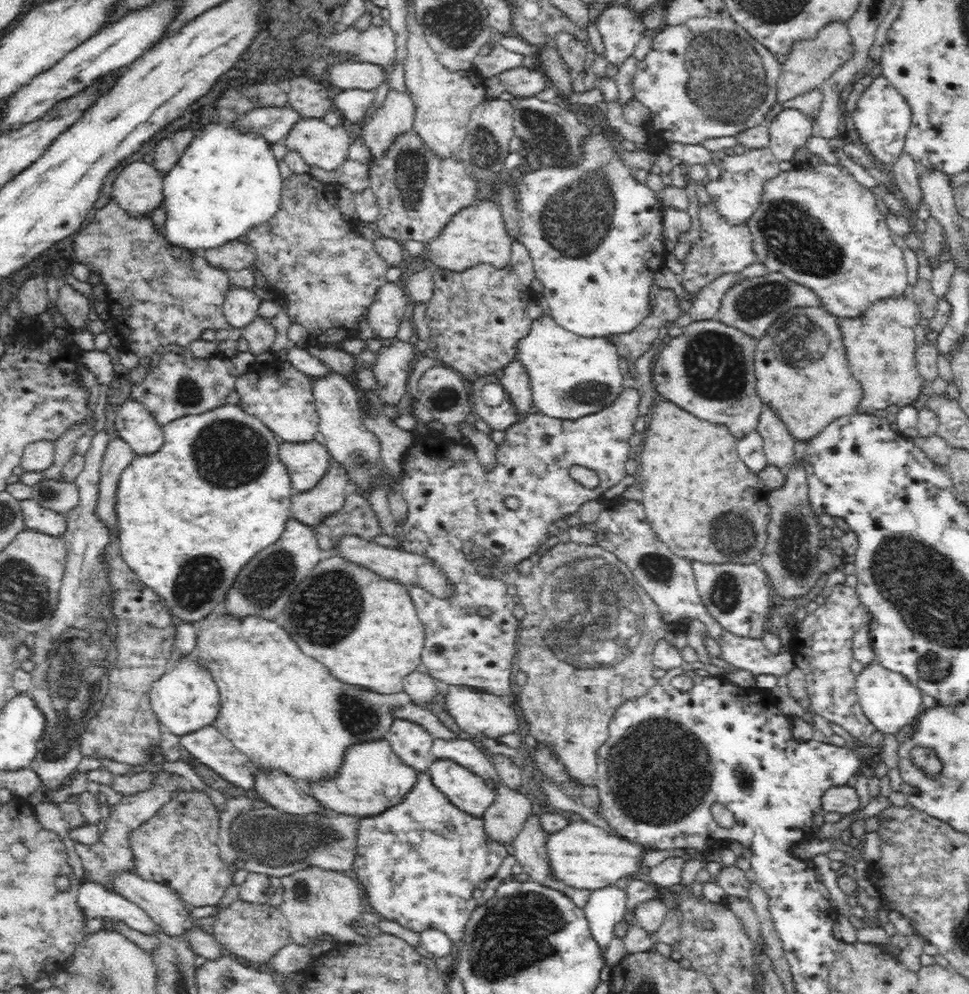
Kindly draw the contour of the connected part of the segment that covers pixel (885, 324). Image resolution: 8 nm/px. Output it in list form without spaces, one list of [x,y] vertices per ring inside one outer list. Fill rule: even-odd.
[[[904,295],[898,298],[885,298],[874,301],[870,308],[862,316],[854,318],[840,318],[844,345],[848,364],[854,372],[854,378],[858,380],[863,390],[863,397],[856,409],[858,414],[874,414],[878,410],[886,410],[888,406],[898,406],[904,408],[913,406],[914,402],[922,396],[922,388],[927,384],[926,380],[916,364],[916,356],[922,352],[916,346],[916,332],[914,328],[923,322],[920,307],[911,299]]]

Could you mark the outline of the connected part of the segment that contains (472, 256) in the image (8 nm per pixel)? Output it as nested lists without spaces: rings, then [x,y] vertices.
[[[480,200],[473,206],[458,211],[444,225],[437,237],[425,243],[425,253],[432,262],[432,268],[452,272],[464,272],[480,264],[490,264],[504,268],[511,257],[511,238],[506,230],[506,223],[501,210],[490,200]]]

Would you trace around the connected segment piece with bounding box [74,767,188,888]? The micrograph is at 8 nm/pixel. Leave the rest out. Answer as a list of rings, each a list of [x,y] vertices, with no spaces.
[[[156,770],[153,779],[146,790],[141,790],[133,795],[126,795],[120,802],[110,807],[110,814],[107,818],[106,830],[101,833],[100,840],[96,844],[81,844],[74,840],[74,848],[81,859],[82,866],[88,872],[89,880],[102,883],[107,888],[107,876],[112,871],[134,870],[133,859],[127,834],[138,825],[152,818],[164,804],[168,804],[178,793],[185,790],[188,783],[180,774],[168,772],[168,770]]]

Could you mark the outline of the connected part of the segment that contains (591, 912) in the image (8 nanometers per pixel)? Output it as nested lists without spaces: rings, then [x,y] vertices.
[[[616,883],[591,890],[590,901],[584,906],[593,936],[606,952],[615,938],[615,925],[624,920],[627,911],[626,891]]]

